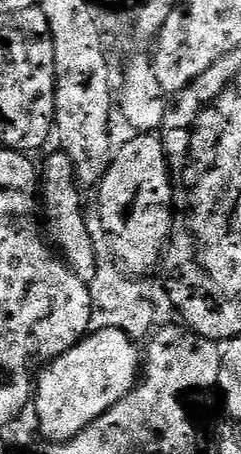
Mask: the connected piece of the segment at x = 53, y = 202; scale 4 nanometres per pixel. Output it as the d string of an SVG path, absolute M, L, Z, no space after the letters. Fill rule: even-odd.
M63 151L52 153L42 165L42 221L46 226L47 236L65 265L89 283L95 278L95 257L89 232L86 231L85 202L80 202L81 186L76 179L76 168L72 160Z

